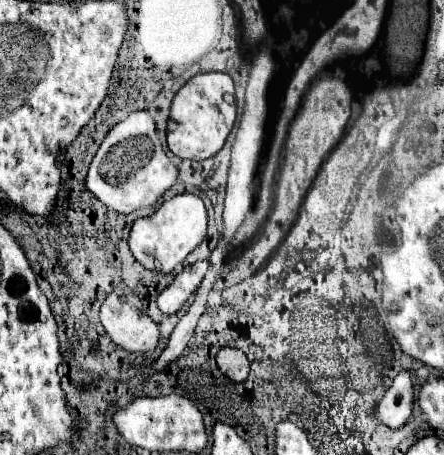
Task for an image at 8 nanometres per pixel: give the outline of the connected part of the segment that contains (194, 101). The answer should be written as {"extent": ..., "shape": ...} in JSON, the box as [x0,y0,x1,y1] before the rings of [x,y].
{"extent":[167,72,237,160],"shape":[[[223,72],[197,74],[177,92],[173,100],[167,124],[167,146],[179,158],[207,160],[223,148],[229,132],[233,130],[235,116],[237,108],[233,96],[233,78]]]}

